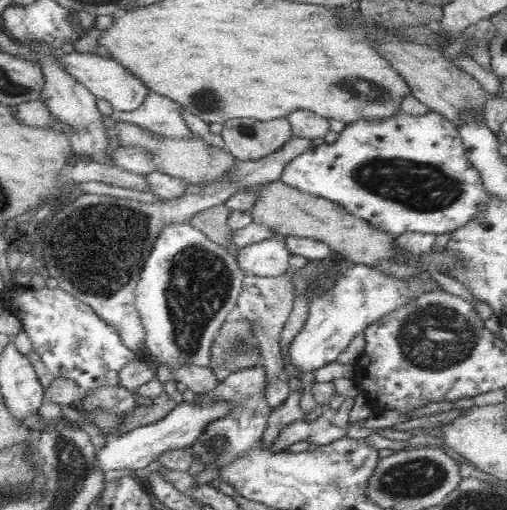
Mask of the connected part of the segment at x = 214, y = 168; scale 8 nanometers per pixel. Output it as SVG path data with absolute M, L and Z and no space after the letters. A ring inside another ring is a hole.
M104 116L107 130L109 130L109 139L117 139L119 145L139 146L149 148L153 152L157 152L160 164L157 171L167 173L169 175L185 178L193 184L201 182L210 182L220 178L235 161L234 157L227 151L226 148L216 147L207 143L202 139L173 139L172 137L164 137L160 134L155 134L146 128L137 126L131 122L113 122L110 116Z

